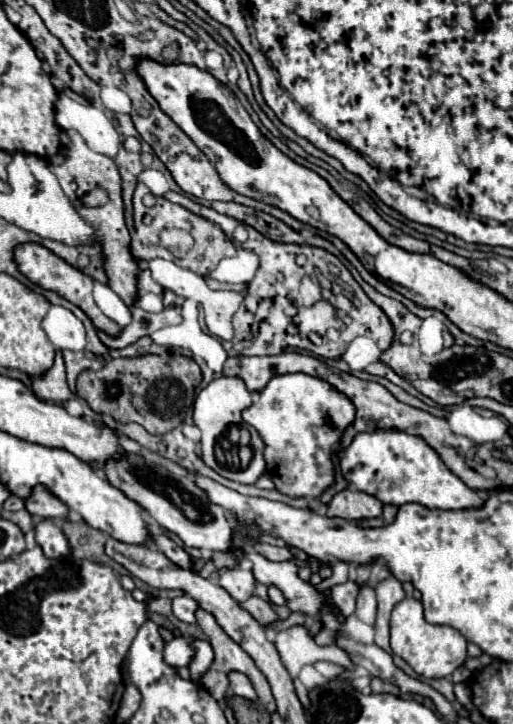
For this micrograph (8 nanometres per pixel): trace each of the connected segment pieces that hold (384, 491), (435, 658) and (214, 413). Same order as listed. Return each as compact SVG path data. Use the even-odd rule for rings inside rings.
M373 431L373 433L361 433L353 439L351 447L339 453L341 459L341 471L345 479L359 491L365 491L369 495L375 495L385 505L405 505L405 503L421 503L429 509L481 509L485 499L477 491L469 489L457 475L453 475L443 463L441 457L415 435L405 435L403 431Z
M405 597L391 613L391 649L405 659L417 675L425 679L439 679L451 675L467 659L467 639L453 627L431 625L423 617L423 605L417 599Z
M219 377L215 381L211 381L205 389L201 389L201 393L195 399L195 409L193 409L193 421L201 431L201 459L213 469L217 471L221 477L237 481L237 483L245 483L245 485L253 485L263 473L265 473L265 459L263 459L263 443L261 437L257 435L257 431L253 431L253 427L245 425L241 419L241 411L245 407L251 407L251 391L245 387L245 383L237 377ZM237 427L245 427L251 433L251 461L243 467L241 459L239 459L239 443L235 441L237 437L233 437L231 431L237 431Z

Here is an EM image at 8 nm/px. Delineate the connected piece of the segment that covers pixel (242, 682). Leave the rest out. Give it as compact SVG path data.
M231 671L231 673L229 673L229 687L233 689L235 695L241 695L241 697L245 697L245 699L253 699L253 701L257 701L255 689L253 689L251 681L249 681L243 673L239 673L239 671Z

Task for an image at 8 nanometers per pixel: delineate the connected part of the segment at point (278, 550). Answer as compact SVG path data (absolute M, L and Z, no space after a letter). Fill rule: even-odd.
M255 543L253 549L269 561L289 561L289 559L293 559L293 555L289 553L287 547L275 547L275 545L269 545L269 543Z

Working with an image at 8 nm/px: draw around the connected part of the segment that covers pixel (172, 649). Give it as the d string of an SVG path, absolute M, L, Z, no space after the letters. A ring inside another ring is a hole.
M175 637L173 641L169 641L165 645L165 649L163 649L165 665L169 665L169 667L185 667L193 657L191 641L193 641L193 637Z

